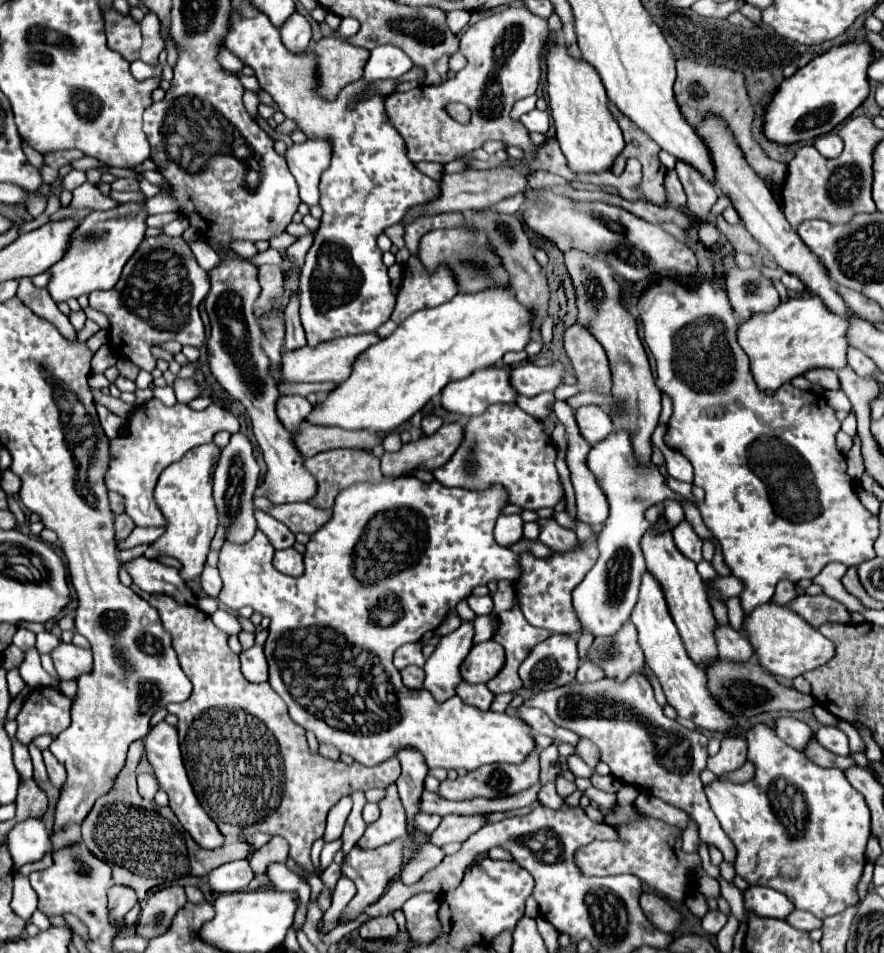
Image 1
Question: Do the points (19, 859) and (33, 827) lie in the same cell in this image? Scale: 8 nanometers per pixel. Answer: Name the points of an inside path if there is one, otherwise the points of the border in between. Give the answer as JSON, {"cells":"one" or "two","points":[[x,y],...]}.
{"cells":"one","points":[[40,844]]}

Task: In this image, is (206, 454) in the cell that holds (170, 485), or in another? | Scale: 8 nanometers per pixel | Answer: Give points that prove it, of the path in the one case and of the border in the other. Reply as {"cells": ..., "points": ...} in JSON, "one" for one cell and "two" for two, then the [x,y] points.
{"cells":"one","points":[[190,474]]}

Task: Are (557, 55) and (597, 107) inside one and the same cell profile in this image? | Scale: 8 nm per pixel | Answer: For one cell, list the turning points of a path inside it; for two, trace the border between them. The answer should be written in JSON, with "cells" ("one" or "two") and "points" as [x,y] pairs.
{"cells":"one","points":[[590,101]]}

